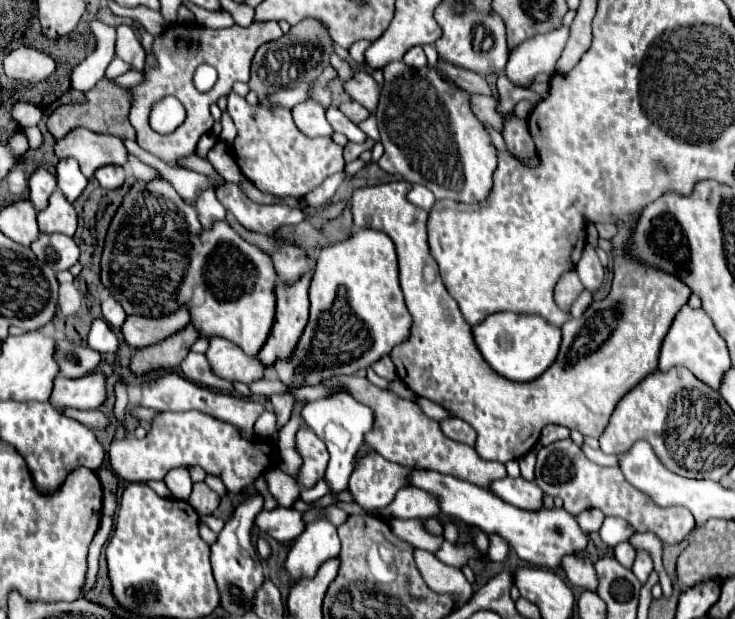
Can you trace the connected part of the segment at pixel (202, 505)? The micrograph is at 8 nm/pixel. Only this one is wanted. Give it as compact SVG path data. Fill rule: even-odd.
M196 482L188 502L198 510L200 516L204 516L204 514L212 514L218 508L220 496L214 490L210 490L204 482Z

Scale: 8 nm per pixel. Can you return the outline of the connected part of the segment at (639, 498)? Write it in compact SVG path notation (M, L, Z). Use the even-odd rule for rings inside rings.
M570 438L540 448L536 462L536 484L550 496L564 496L564 508L572 516L578 516L586 508L598 508L606 516L628 520L636 528L636 532L654 532L666 544L682 542L694 528L692 512L680 506L658 508L640 490L630 488L620 468L606 468L590 462L580 446L576 446Z

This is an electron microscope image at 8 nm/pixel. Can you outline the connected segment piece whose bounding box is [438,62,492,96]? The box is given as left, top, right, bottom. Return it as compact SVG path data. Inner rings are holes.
M438 62L438 68L450 76L460 88L464 88L466 92L478 92L478 94L486 94L486 96L492 96L492 90L486 82L486 78L470 72L470 70L464 70L464 68L456 68L452 64L446 64L446 62Z

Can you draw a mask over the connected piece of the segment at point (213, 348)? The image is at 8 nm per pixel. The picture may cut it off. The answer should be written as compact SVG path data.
M220 336L210 338L210 348L206 356L212 364L212 370L228 382L238 380L244 384L252 384L256 380L262 380L266 372L258 356L246 356L242 348Z

